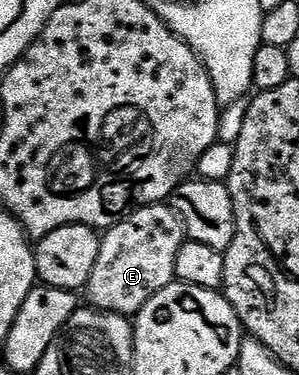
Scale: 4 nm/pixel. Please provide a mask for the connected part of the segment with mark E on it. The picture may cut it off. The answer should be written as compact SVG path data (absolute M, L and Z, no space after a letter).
M165 202L143 206L115 226L104 229L99 258L95 261L95 270L91 270L91 278L87 285L88 303L98 312L110 312L126 318L136 317L137 312L143 310L143 306L147 306L147 302L151 302L155 294L159 294L159 290L174 283L175 258L179 258L179 250L186 239L183 222Z

